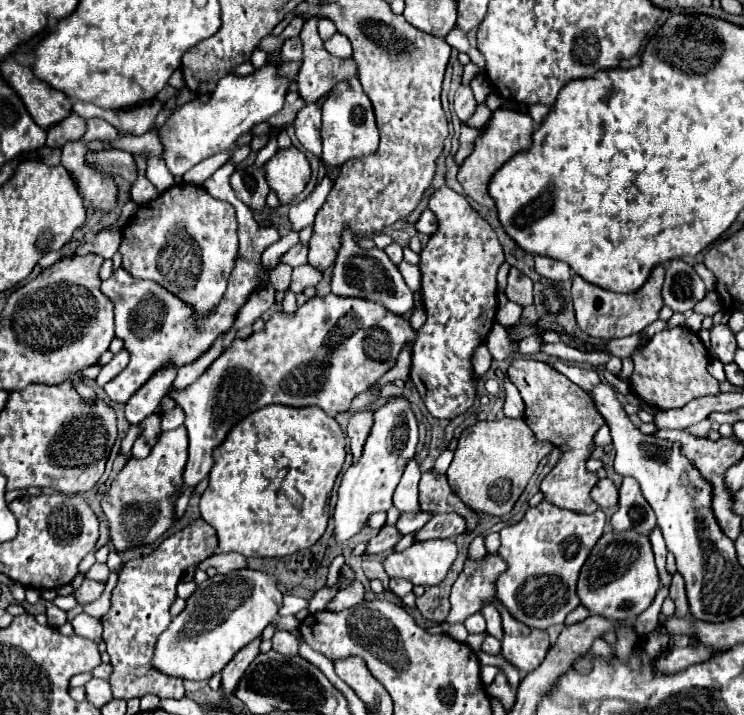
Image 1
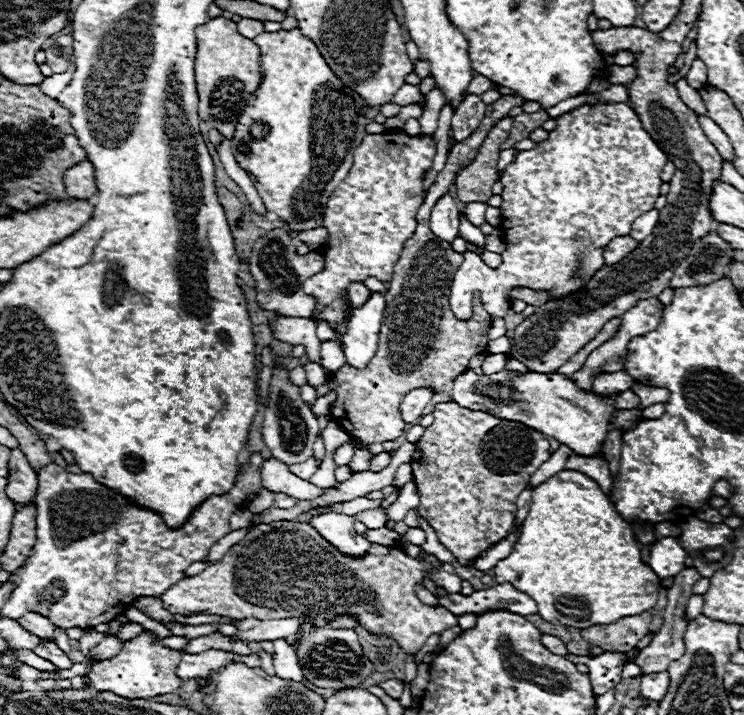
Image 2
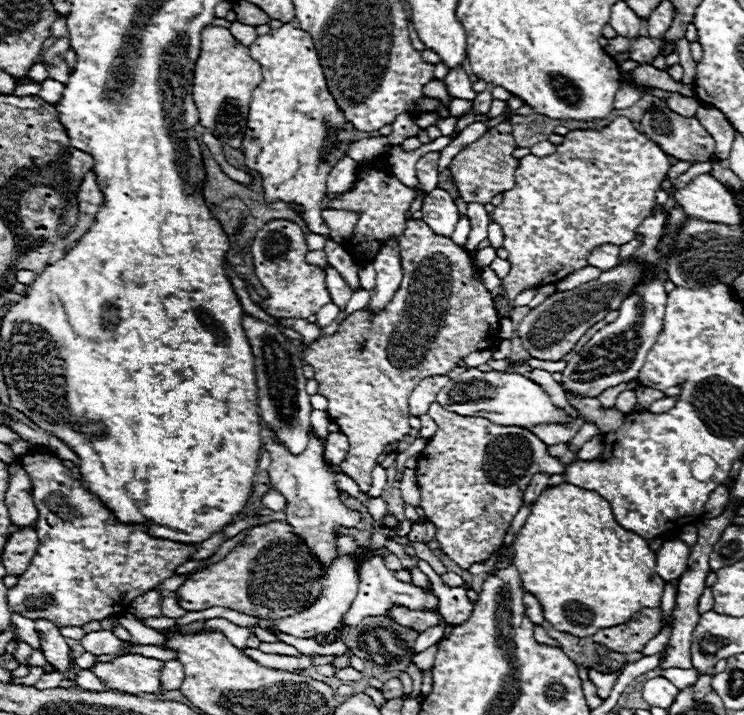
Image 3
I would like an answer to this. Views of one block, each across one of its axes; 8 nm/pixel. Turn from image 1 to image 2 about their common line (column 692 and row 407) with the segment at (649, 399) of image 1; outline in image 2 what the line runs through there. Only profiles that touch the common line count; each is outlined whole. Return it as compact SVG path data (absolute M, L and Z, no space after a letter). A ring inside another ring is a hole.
M506 94L506 96L500 96L496 102L488 104L486 108L486 114L480 122L480 126L476 128L474 134L470 134L466 140L458 142L450 154L448 154L448 160L446 160L446 166L438 172L436 176L436 182L432 184L432 188L428 190L426 198L424 198L424 204L420 206L420 212L418 212L418 226L416 226L416 232L410 240L406 240L404 248L402 248L402 256L400 260L396 262L394 266L394 276L392 276L392 282L388 286L388 304L384 308L384 320L382 320L382 328L380 328L380 344L378 344L378 352L376 356L370 360L370 364L366 366L366 370L360 370L356 372L354 368L350 368L348 364L344 364L336 374L330 374L328 376L328 382L330 382L330 388L336 388L338 390L338 400L332 404L332 410L330 410L330 416L354 438L354 440L360 440L360 442L386 442L386 440L394 440L402 434L404 430L404 420L400 416L400 402L402 398L410 392L410 390L416 390L416 388L432 388L436 394L444 390L444 386L452 380L456 380L456 376L460 376L464 370L468 370L468 362L472 356L476 354L482 354L486 352L488 348L488 330L490 330L490 314L484 310L482 306L482 300L480 300L480 292L474 292L474 314L472 318L466 322L466 320L456 320L454 314L450 312L448 308L448 284L452 280L452 274L458 270L458 266L464 262L464 256L454 252L452 246L440 238L436 238L428 226L428 220L430 220L430 212L436 204L436 200L440 200L440 196L448 194L450 192L450 186L454 184L458 172L462 168L466 168L478 154L488 130L498 122L502 120L514 106L522 106L526 100L518 94Z

